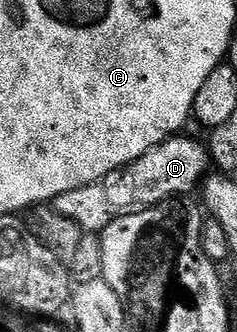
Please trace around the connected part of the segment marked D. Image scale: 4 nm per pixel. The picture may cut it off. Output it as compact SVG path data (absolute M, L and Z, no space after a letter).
M180 133L164 139L161 145L149 149L149 153L137 157L137 161L127 167L109 173L100 183L90 183L81 189L61 193L53 200L55 211L61 213L61 217L69 217L69 221L77 221L84 233L102 233L119 215L141 211L167 199L194 196L191 194L200 190L209 174L208 148L202 142L199 144L185 136Z

